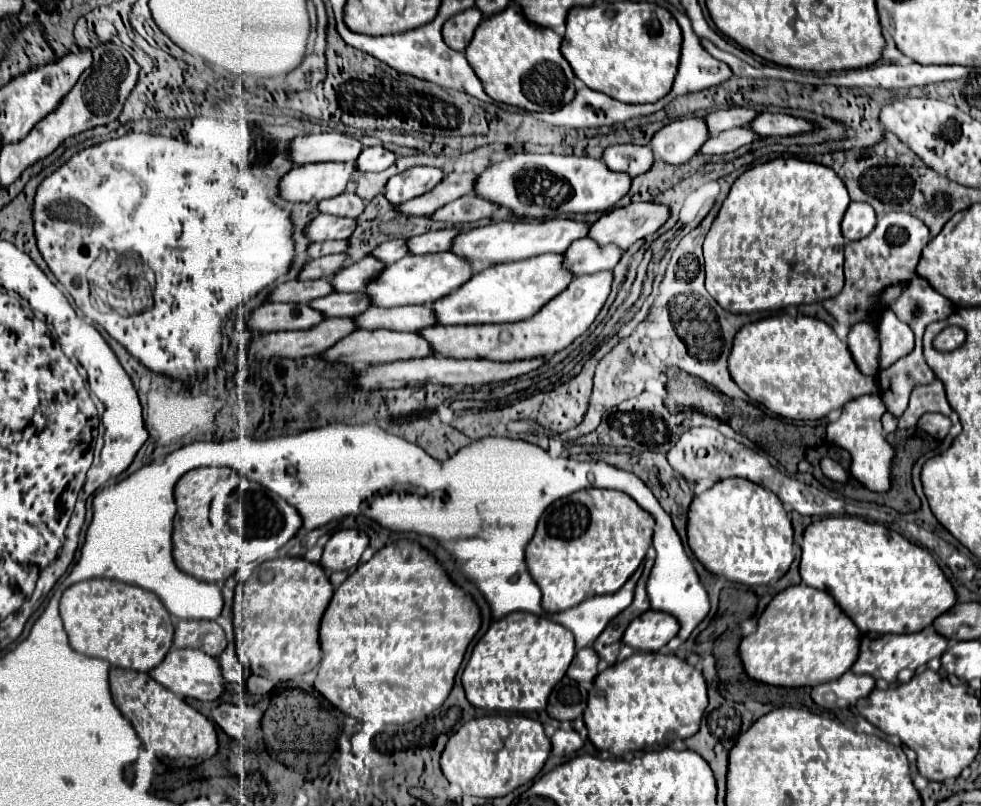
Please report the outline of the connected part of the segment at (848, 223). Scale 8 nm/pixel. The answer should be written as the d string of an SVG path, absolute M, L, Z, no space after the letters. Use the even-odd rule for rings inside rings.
M849 203L841 227L843 227L843 237L849 241L867 237L875 227L873 207L869 203Z

